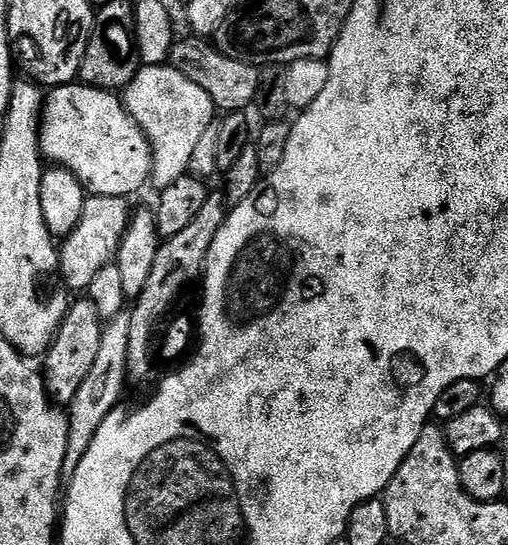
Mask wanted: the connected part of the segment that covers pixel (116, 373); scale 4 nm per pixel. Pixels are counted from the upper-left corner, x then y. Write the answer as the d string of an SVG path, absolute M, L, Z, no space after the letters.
M121 311L116 317L110 319L103 327L103 338L99 342L99 355L91 365L91 374L83 378L75 398L67 405L69 417L69 441L67 442L67 458L63 462L62 477L68 478L75 474L83 454L87 454L87 446L95 438L99 426L103 426L103 418L111 414L118 407L121 395L127 385L127 337L131 335L129 325L129 312Z

